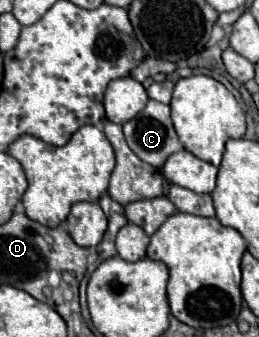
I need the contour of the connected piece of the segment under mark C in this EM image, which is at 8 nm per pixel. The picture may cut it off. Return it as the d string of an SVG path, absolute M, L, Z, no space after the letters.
M148 100L146 108L124 124L124 136L130 150L158 170L164 166L168 156L184 148L174 132L170 108L156 100Z

